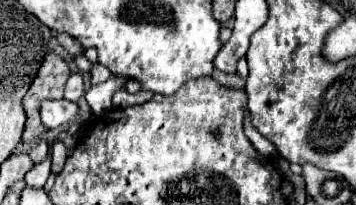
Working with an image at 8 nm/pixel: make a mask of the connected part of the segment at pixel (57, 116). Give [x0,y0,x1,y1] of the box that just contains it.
[40,100,78,128]

